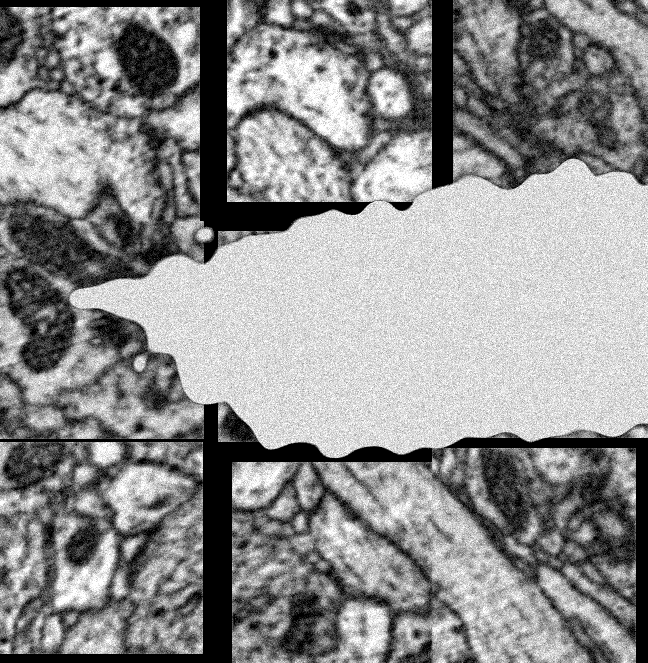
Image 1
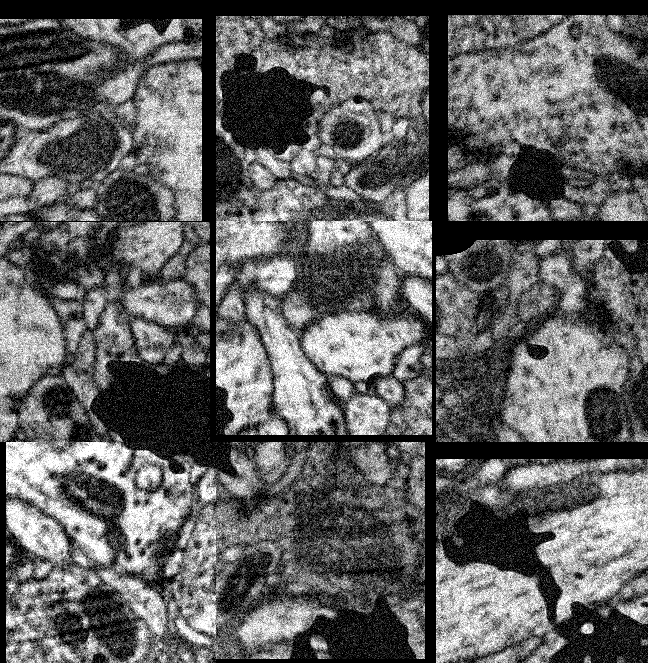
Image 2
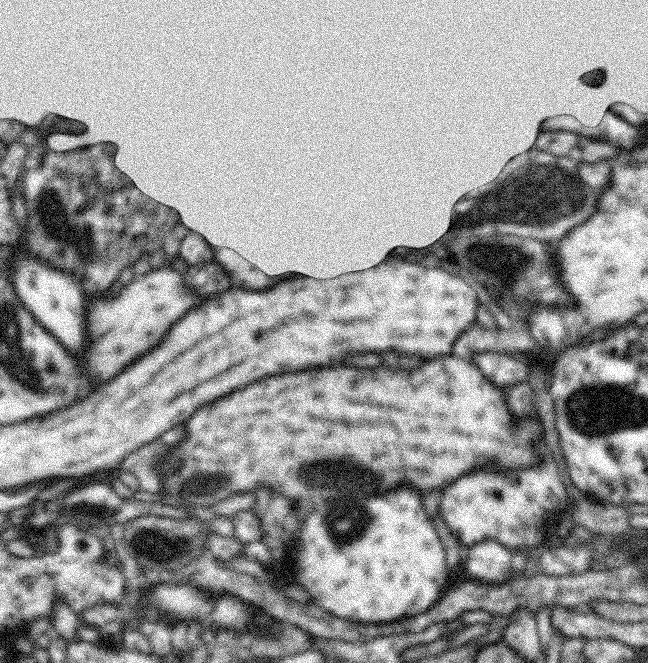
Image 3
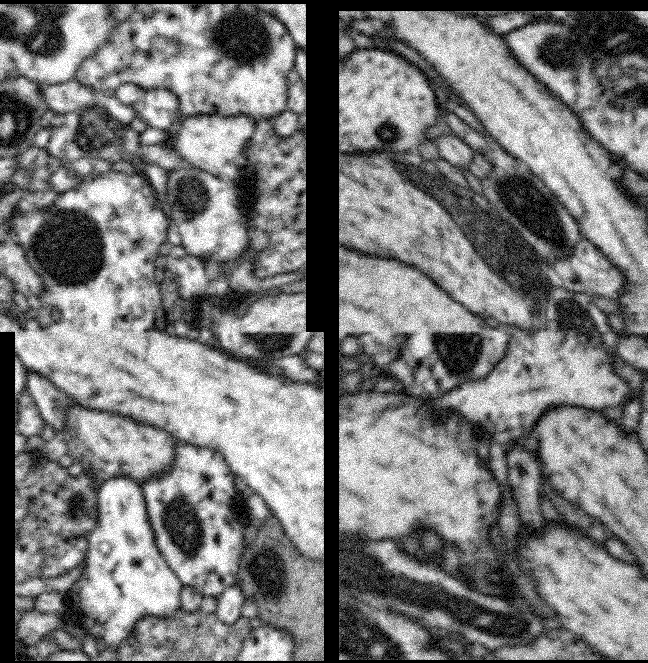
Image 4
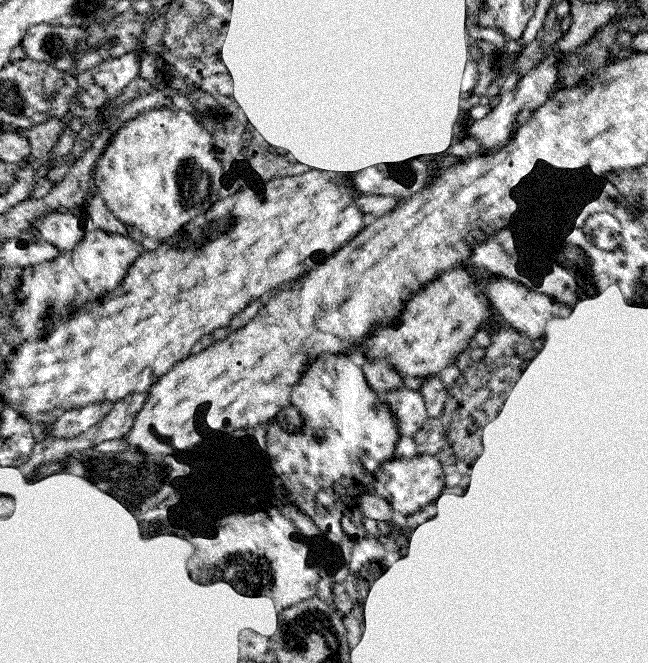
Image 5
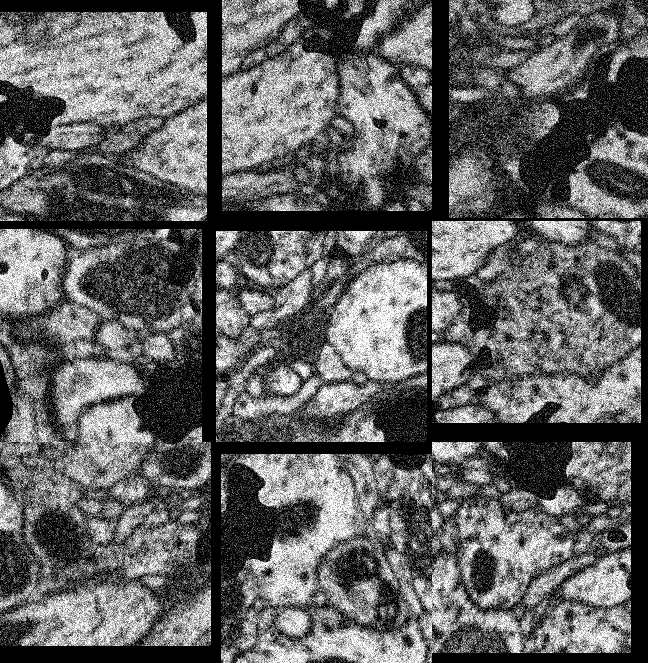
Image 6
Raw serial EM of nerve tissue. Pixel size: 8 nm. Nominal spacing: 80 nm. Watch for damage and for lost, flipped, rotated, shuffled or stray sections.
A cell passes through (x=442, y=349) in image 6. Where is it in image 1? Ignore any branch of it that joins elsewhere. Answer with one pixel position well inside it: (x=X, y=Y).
(x=145, y=497)

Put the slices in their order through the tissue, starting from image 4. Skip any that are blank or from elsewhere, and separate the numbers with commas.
4, 1, 3, 5, 6, 2

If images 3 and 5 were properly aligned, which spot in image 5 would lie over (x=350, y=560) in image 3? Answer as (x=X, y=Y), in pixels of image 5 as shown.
(x=178, y=164)

